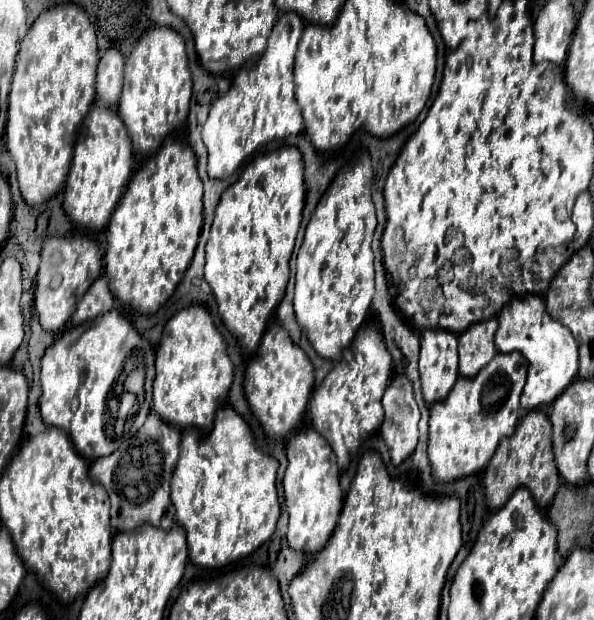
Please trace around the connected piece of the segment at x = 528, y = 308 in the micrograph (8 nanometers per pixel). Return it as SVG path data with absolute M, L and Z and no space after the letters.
M536 294L528 298L512 298L512 302L508 302L504 310L500 310L498 322L498 352L518 350L528 360L528 380L520 398L522 408L528 410L542 404L552 404L562 394L562 390L576 378L578 372L578 344L572 338L570 330L548 314L544 300Z

